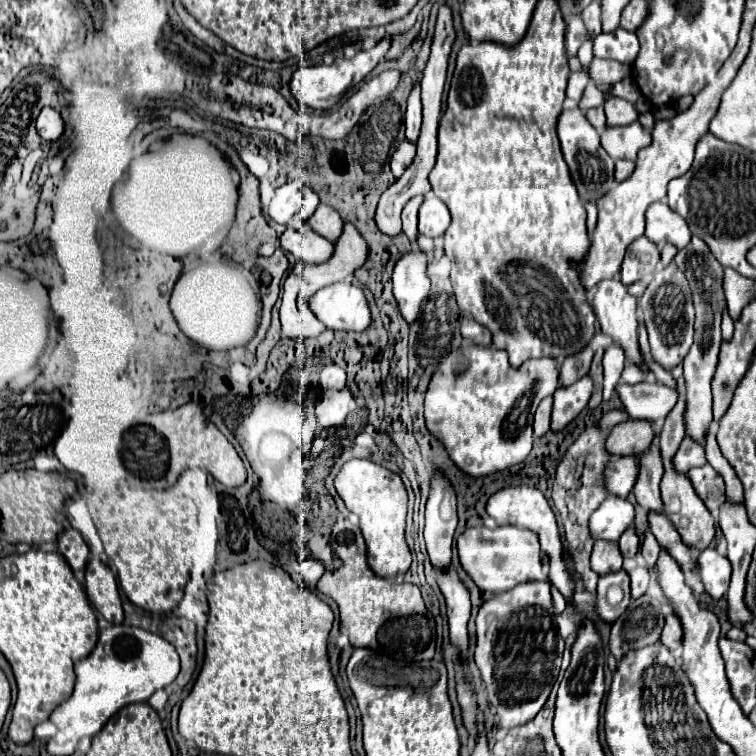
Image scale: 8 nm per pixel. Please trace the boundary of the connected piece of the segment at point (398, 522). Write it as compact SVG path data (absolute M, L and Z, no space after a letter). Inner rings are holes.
M349 460L335 476L335 490L343 498L345 506L359 516L371 570L381 578L395 578L397 574L405 574L411 566L411 550L405 542L407 490L399 474L371 460Z

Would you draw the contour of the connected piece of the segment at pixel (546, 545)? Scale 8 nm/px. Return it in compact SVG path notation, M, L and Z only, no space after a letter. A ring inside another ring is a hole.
M507 486L497 490L489 502L487 502L487 514L501 526L501 524L513 524L519 528L527 528L533 530L539 536L541 542L541 550L545 554L549 554L551 558L551 570L549 570L549 578L551 582L559 588L561 594L565 594L567 598L571 596L573 590L573 582L569 578L569 574L565 572L565 564L561 562L561 540L559 540L559 530L557 530L557 522L555 522L555 514L549 506L549 502L545 500L545 496L537 490L537 488L529 488L529 486Z

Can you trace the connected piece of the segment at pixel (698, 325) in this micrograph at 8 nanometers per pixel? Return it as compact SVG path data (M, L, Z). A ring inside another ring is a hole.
M693 236L693 240L677 252L675 256L677 266L681 268L681 272L687 276L691 292L693 292L693 302L695 302L695 312L697 312L697 320L695 320L695 342L693 348L689 350L687 358L685 358L685 386L687 386L687 394L685 394L685 430L687 436L697 442L697 444L705 444L705 436L707 430L713 422L713 414L711 414L711 378L715 374L715 366L717 366L717 354L719 354L719 346L721 346L721 312L725 308L725 296L721 292L721 264L717 264L717 260L713 258L713 254L709 252L707 244Z

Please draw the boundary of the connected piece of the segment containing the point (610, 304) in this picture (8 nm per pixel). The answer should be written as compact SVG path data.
M619 278L603 280L597 284L597 292L593 294L593 312L597 316L597 322L601 326L601 332L607 334L613 344L621 346L625 350L627 362L641 366L645 374L651 374L649 368L643 368L643 356L639 350L639 336L637 336L637 316L635 316L635 298L627 292L627 288L621 284Z

